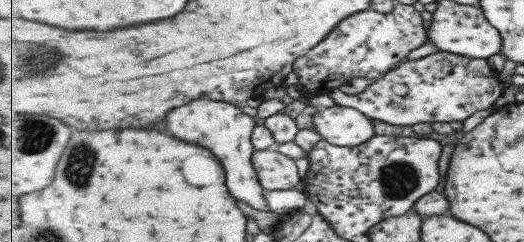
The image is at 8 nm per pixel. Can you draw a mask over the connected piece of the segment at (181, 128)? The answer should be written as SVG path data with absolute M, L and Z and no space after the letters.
M195 100L193 104L187 104L185 108L179 108L169 116L169 130L173 136L179 140L189 140L195 144L205 146L211 150L224 165L229 184L229 192L261 212L269 212L269 203L265 199L265 190L260 183L256 166L253 164L253 155L255 154L255 145L252 141L252 134L258 125L256 116L249 116L241 112L240 107L229 102L221 100Z

